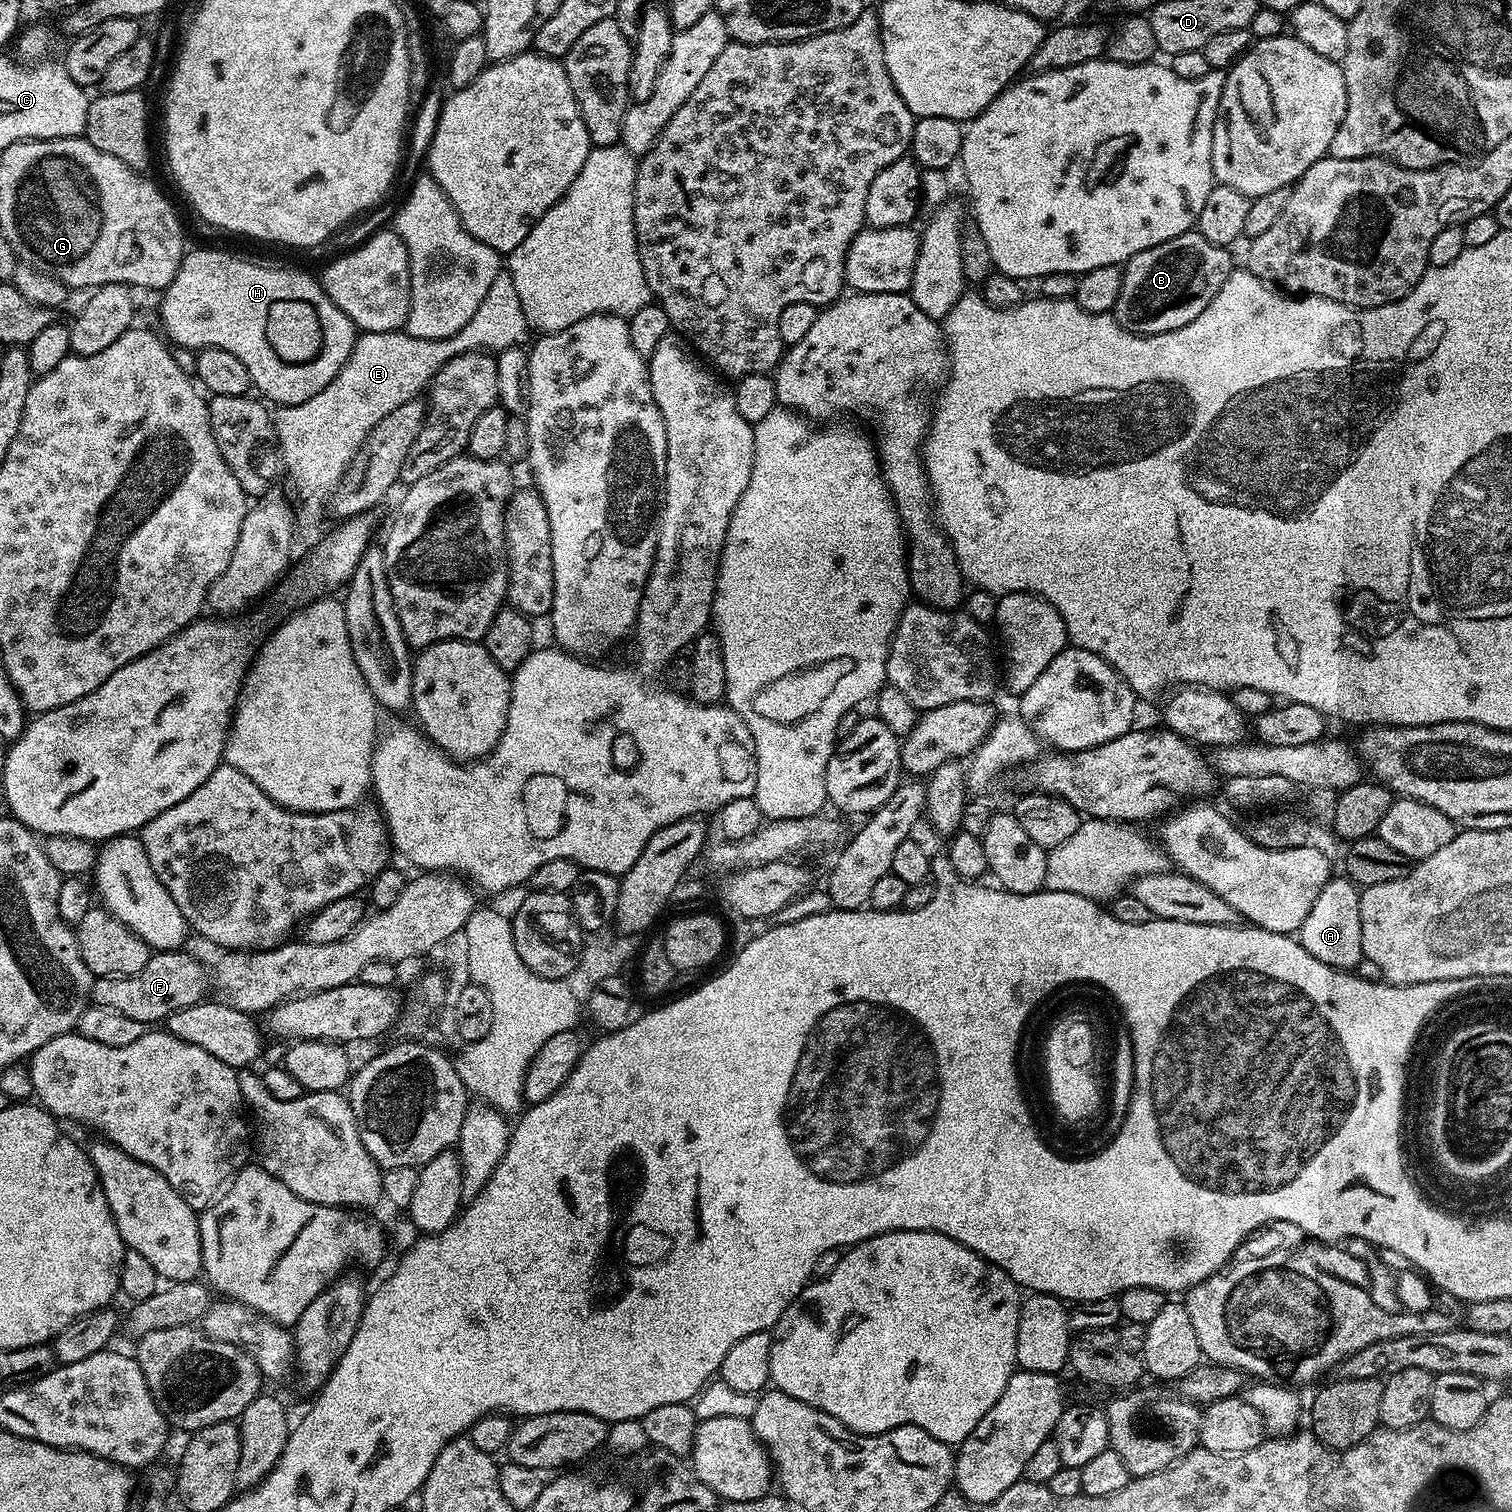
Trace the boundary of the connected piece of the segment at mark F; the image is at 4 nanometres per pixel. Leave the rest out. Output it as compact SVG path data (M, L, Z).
M177 950L175 952L153 951L152 956L133 976L98 976L92 981L91 1003L98 1006L110 1006L113 1010L122 1010L126 1018L134 1018L134 1022L142 1022L146 1026L156 1026L159 1022L167 1021L170 1014L178 1010L186 1010L186 1006L194 1006L205 999L204 996L210 988L210 972L200 965L196 956L191 956L188 950Z

